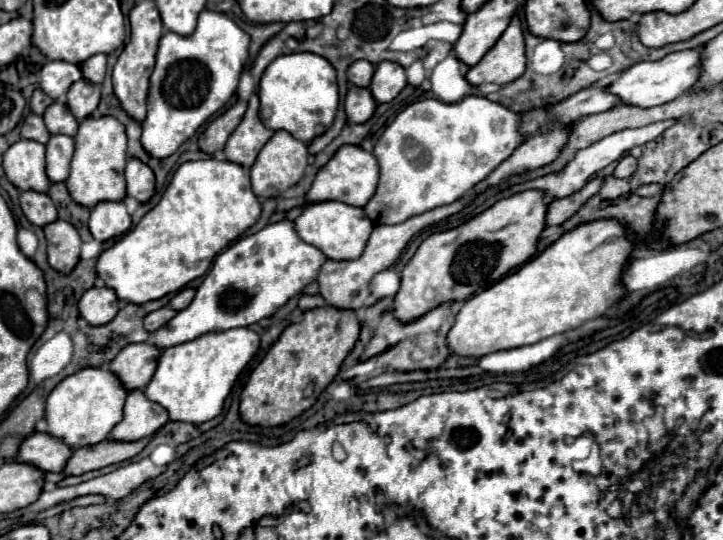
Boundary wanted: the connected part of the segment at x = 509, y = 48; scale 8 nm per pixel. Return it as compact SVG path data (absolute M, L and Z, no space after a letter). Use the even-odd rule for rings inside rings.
M514 17L508 29L502 33L498 43L466 73L470 85L482 83L510 83L524 73L524 37L520 29L520 19Z

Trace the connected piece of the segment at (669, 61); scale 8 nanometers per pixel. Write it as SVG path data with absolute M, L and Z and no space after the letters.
M704 45L694 47L694 49L686 49L686 51L670 53L660 61L636 63L634 67L626 69L618 81L610 83L608 89L610 89L610 93L618 95L620 101L626 105L654 107L654 105L668 103L668 101L676 99L678 95L682 95L684 91L694 87L694 83L700 77L700 71L702 71L702 53L704 53Z

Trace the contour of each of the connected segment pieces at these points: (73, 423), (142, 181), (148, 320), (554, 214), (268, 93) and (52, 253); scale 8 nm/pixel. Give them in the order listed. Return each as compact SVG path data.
M86 367L62 383L58 383L46 401L46 421L48 433L62 437L72 449L96 445L110 437L112 427L116 427L124 415L124 399L128 389L116 379L116 373L106 367Z
M128 159L126 165L128 195L140 203L146 203L154 195L154 173L140 159Z
M162 307L162 309L158 309L158 311L152 311L152 313L148 313L148 315L144 317L144 327L146 327L148 333L154 333L154 331L158 331L160 327L164 327L174 315L176 315L176 311L170 309L170 307Z
M594 177L590 179L576 195L564 197L564 199L554 199L548 205L546 211L546 227L552 225L562 225L568 217L572 217L592 195L596 195L596 191L600 191L600 187L604 185L604 177Z
M290 53L276 57L260 79L260 119L268 129L284 129L292 137L310 143L328 131L336 119L338 85L332 63L316 53Z
M58 219L44 227L44 235L48 241L48 265L58 273L68 275L80 261L82 241L78 231L70 223Z

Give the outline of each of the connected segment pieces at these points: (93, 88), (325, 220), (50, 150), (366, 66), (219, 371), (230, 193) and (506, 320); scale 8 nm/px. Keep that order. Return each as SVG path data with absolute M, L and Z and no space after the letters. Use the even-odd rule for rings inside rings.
M80 79L68 89L68 109L78 121L90 117L96 111L98 103L100 103L100 85Z
M324 201L324 203L308 205L302 211L302 215L294 221L294 225L300 239L318 247L328 259L334 259L334 261L358 259L364 253L368 237L374 229L374 223L368 219L368 215L364 215L360 207L352 207L338 201Z
M52 135L46 143L46 175L52 183L66 181L74 155L74 139L68 135Z
M356 61L348 67L348 81L352 81L358 87L368 87L374 75L374 65L370 61Z
M228 329L206 333L198 339L168 347L162 351L156 373L148 383L144 395L162 405L172 421L188 421L188 423L204 423L220 415L224 407L224 399L228 397L234 381L248 365L248 361L256 355L260 347L260 337L252 329Z
M218 159L186 161L174 173L160 203L140 219L134 231L98 257L98 277L116 291L118 299L136 305L176 293L202 277L214 257L250 229L260 213L262 205L252 193L244 167Z
M616 219L576 225L538 257L518 267L516 273L470 297L448 333L450 351L464 357L482 357L500 349L538 343L604 315L610 305L620 303L626 295L622 275L630 263L634 239L628 243L624 235L634 235L634 231L628 231Z

